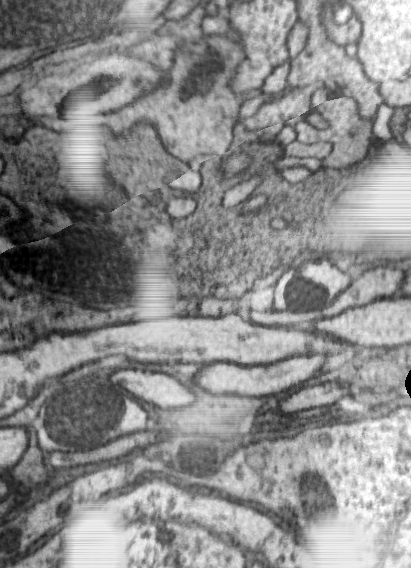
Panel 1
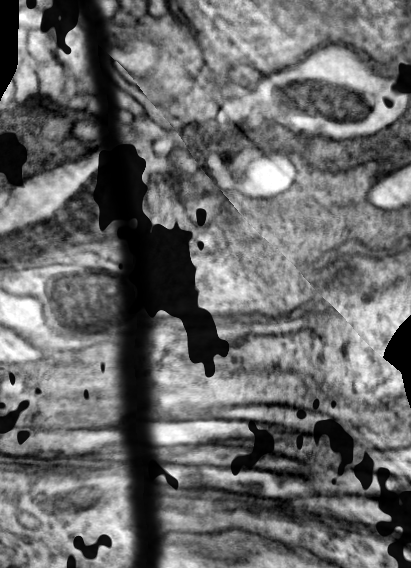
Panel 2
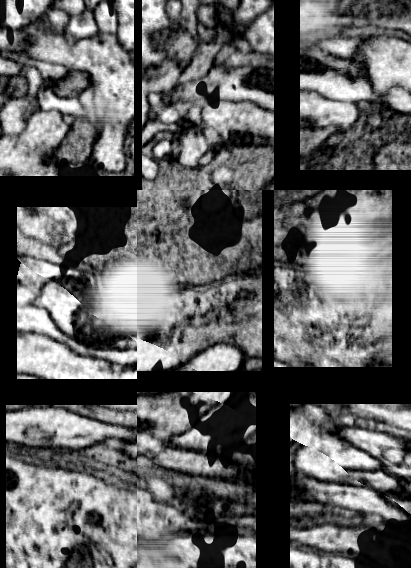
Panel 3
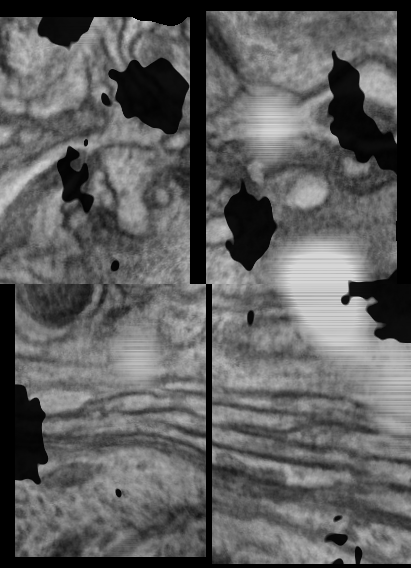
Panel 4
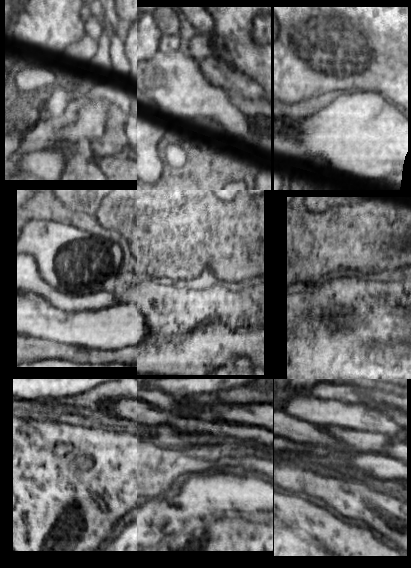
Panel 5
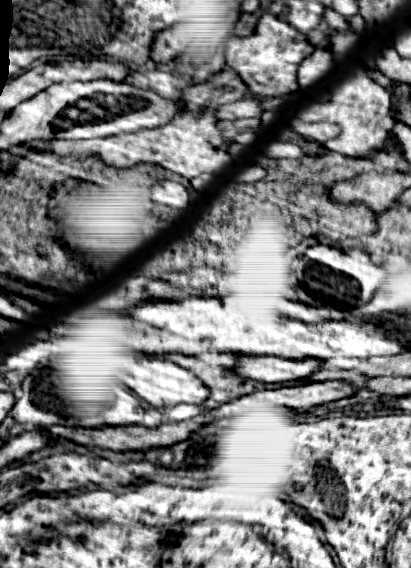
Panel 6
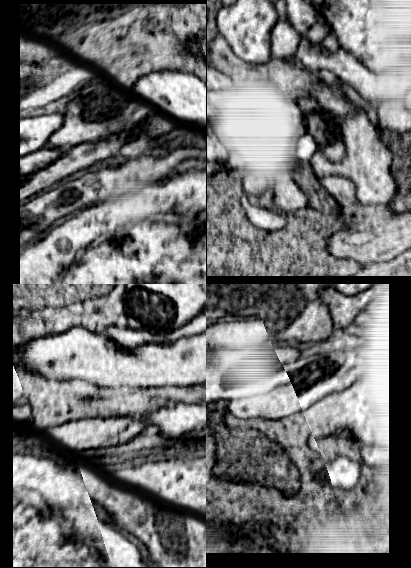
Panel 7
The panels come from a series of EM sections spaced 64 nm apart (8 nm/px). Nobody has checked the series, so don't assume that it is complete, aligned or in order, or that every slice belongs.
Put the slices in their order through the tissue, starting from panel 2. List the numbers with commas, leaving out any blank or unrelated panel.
2, 4, 5, 3, 7, 6, 1

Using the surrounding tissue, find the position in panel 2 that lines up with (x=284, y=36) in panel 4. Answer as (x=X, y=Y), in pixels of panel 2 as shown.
(x=244, y=7)

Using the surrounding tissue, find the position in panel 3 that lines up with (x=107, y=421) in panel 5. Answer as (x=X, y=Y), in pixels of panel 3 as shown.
(x=113, y=483)

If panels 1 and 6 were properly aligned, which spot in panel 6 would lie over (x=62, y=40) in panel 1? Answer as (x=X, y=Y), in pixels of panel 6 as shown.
(x=65, y=50)

